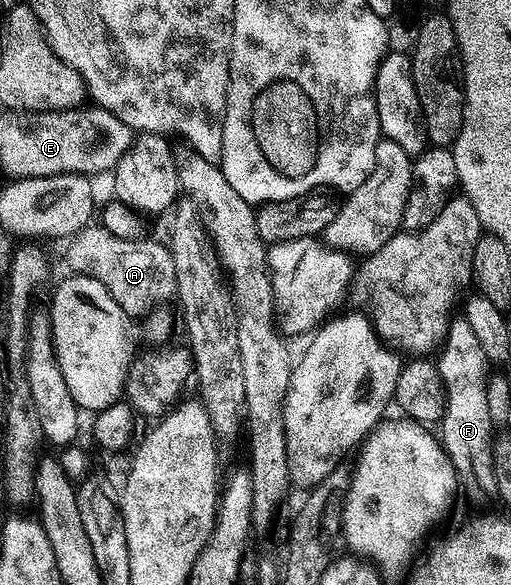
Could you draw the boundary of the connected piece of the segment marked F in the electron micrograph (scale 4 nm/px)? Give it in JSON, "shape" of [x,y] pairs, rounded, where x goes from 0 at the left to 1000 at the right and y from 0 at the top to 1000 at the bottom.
{"shape":[[[908,542],[888,544],[879,554],[879,568],[851,619],[865,641],[873,675],[871,704],[859,721],[863,762],[894,805],[906,846],[930,865],[949,867],[957,860],[957,846],[961,853],[969,841],[969,732],[961,720],[961,704],[953,699],[953,651],[961,639],[961,622]]]}

